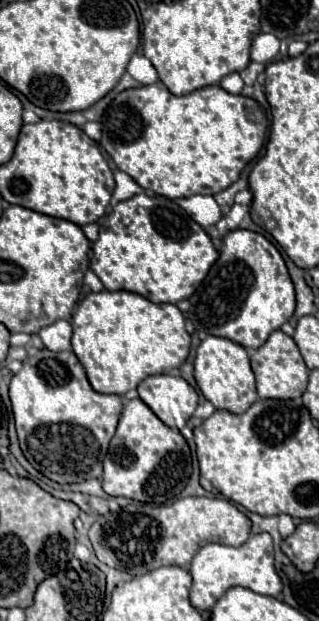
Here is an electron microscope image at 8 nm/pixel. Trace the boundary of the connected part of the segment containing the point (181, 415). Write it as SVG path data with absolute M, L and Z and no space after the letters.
M148 376L140 382L138 396L170 428L183 428L198 406L198 392L182 376Z

